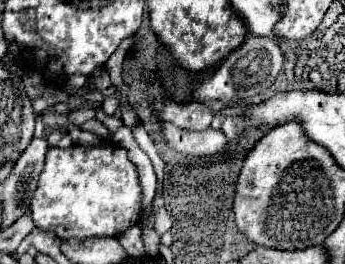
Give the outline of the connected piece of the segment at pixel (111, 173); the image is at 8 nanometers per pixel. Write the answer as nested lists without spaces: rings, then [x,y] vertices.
[[[118,144],[50,148],[38,180],[30,210],[40,230],[54,232],[58,238],[118,236],[140,218],[142,190],[138,172]]]

